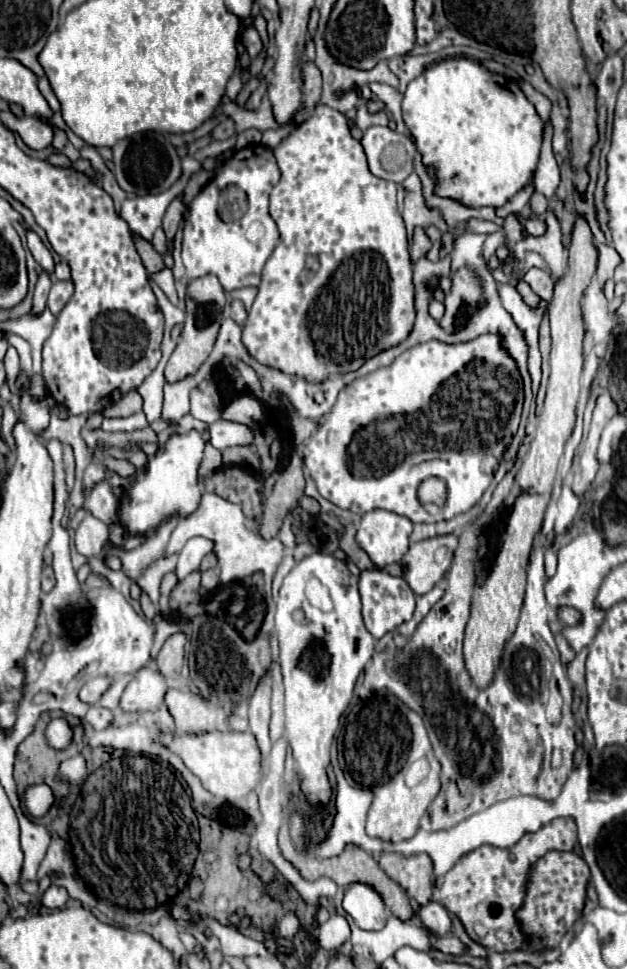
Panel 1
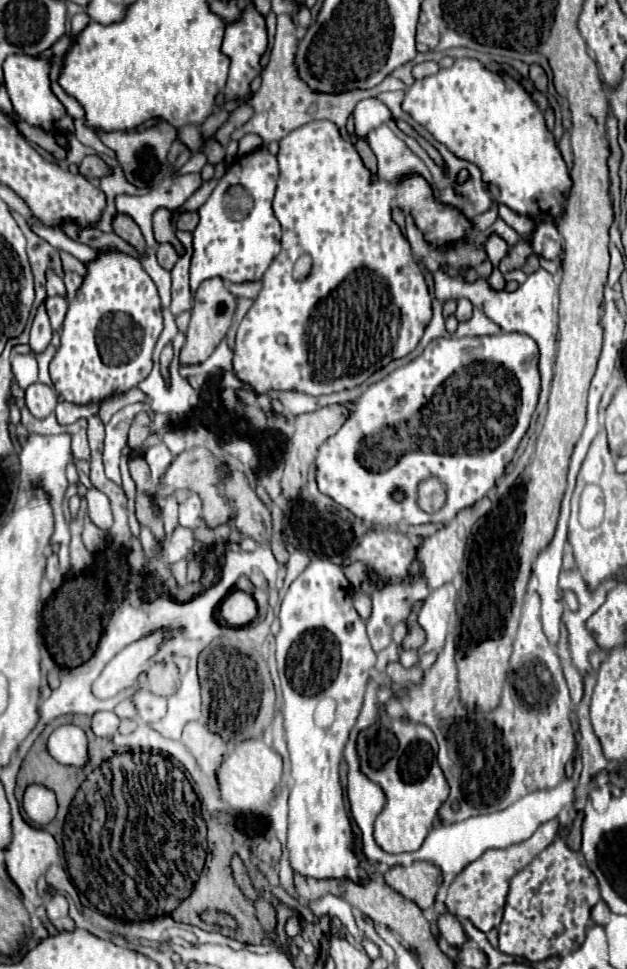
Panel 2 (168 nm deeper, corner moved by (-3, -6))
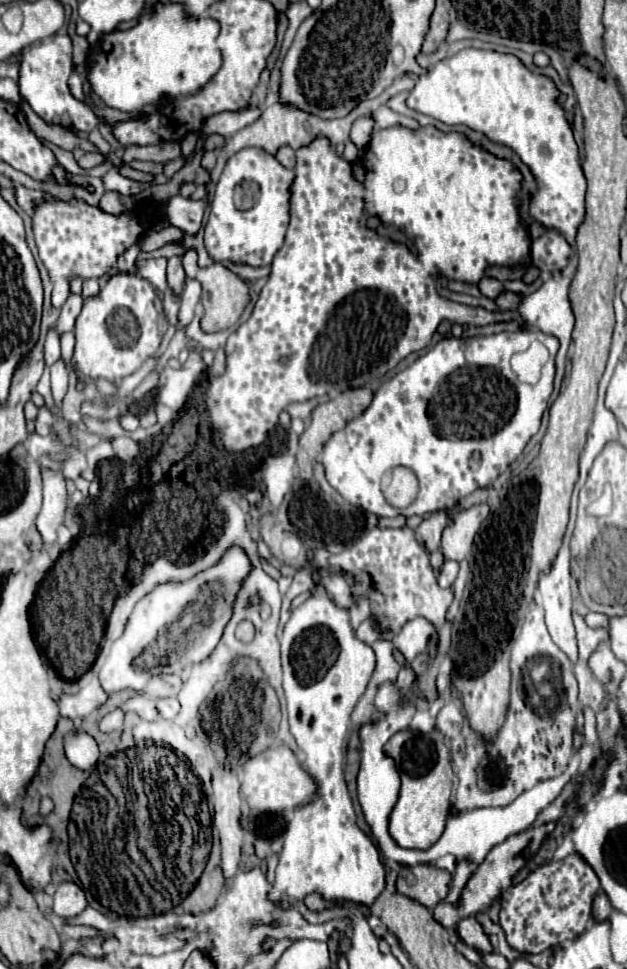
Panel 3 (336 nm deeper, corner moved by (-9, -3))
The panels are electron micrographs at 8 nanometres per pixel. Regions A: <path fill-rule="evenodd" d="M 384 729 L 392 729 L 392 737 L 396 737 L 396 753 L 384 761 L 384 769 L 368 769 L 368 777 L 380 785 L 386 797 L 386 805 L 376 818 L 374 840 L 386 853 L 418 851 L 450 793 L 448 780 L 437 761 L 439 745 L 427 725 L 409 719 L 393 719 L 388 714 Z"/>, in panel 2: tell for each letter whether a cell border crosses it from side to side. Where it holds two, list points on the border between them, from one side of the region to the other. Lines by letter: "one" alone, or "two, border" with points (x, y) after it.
A: one

